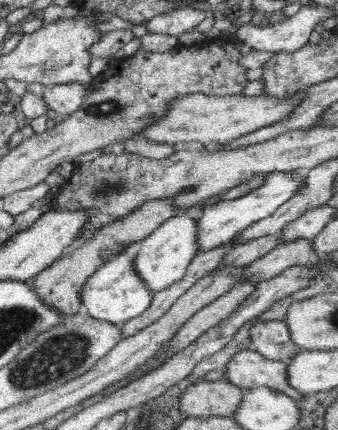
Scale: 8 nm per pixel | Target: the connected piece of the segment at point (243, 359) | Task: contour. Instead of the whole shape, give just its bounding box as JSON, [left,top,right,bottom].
[224,348,307,402]

